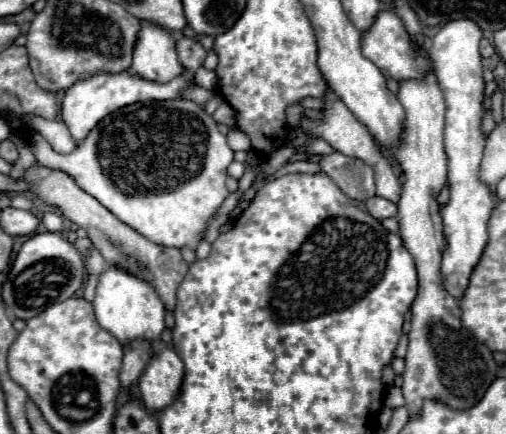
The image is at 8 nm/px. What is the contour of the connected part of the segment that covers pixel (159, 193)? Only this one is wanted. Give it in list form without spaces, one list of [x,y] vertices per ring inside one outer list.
[[[189,99],[147,101],[121,107],[119,111],[101,119],[69,155],[49,153],[49,143],[39,133],[33,133],[29,137],[29,147],[39,165],[71,175],[83,191],[93,195],[117,219],[121,219],[153,243],[167,247],[189,245],[191,249],[195,249],[203,237],[207,219],[217,213],[217,209],[229,195],[225,179],[227,167],[233,161],[233,151],[227,145],[225,135],[217,129],[215,119],[207,115],[201,105]]]

